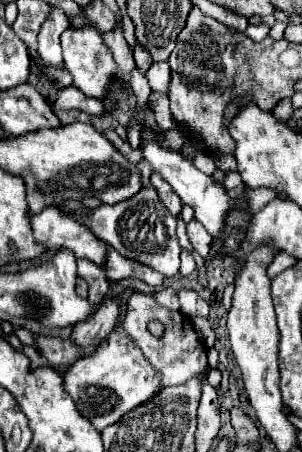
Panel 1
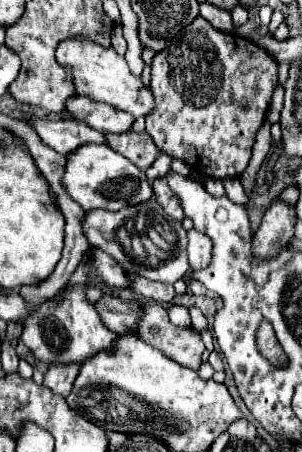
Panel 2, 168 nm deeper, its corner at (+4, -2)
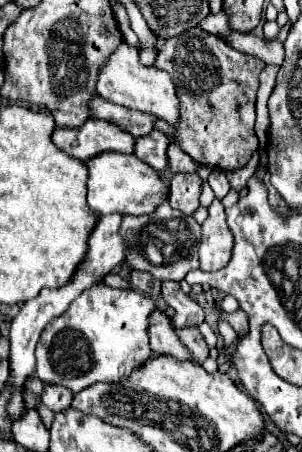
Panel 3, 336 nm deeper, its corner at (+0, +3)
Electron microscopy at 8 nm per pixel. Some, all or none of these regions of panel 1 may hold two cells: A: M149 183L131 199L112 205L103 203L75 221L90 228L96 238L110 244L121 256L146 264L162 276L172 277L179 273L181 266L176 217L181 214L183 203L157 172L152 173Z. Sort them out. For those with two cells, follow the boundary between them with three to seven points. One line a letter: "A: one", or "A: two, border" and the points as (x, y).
A: two, border (150, 183), (161, 203), (175, 217)

